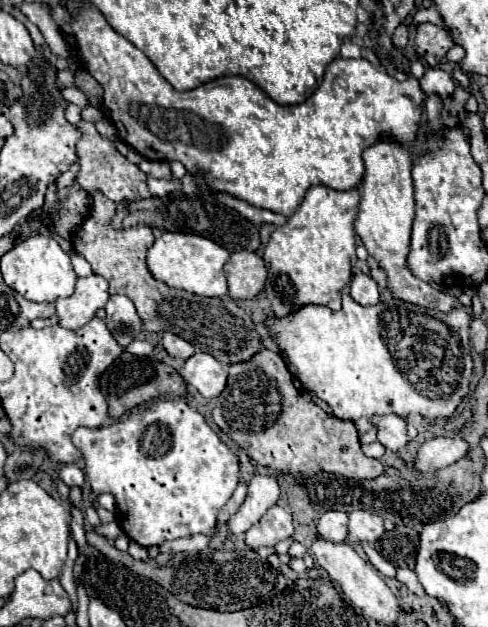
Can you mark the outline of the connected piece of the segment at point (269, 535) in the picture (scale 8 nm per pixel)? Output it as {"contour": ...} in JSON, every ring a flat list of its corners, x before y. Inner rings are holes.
{"contour":[[273,506,263,514,263,518,257,524,253,524,245,532,243,542,247,548,259,550,261,546,275,546,277,542,281,542,289,536,293,536,291,514,281,506]]}

